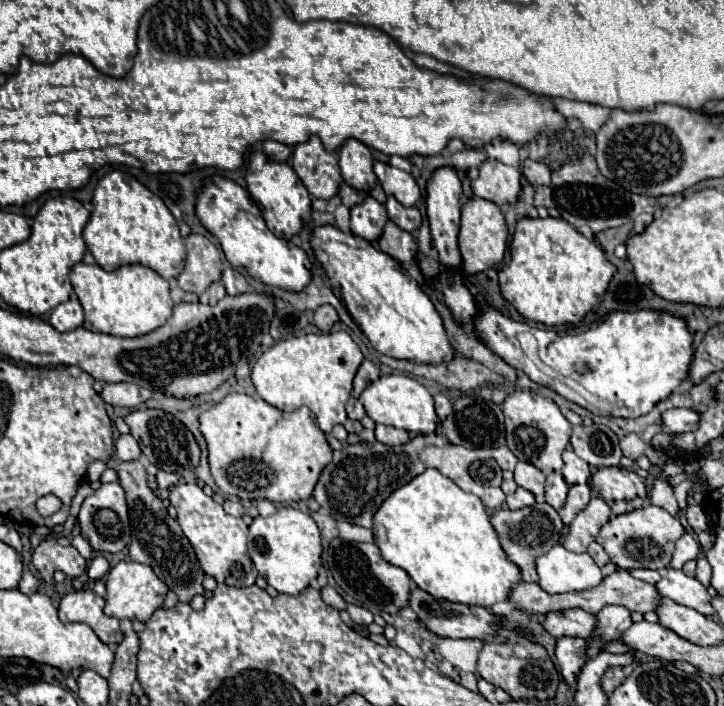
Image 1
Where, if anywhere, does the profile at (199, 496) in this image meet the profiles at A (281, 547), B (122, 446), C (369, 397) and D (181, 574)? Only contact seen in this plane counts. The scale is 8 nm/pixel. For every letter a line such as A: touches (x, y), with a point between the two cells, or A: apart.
A: touches (248, 554)
B: apart
C: apart
D: touches (191, 546)

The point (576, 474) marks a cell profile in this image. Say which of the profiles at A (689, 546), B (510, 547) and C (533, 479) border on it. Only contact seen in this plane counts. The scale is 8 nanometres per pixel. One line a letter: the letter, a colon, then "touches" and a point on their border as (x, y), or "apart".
A: apart
B: apart
C: apart

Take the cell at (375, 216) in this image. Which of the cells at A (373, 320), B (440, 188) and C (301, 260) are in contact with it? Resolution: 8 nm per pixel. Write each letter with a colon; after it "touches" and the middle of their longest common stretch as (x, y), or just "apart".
A: touches (362, 237)
B: apart
C: apart

